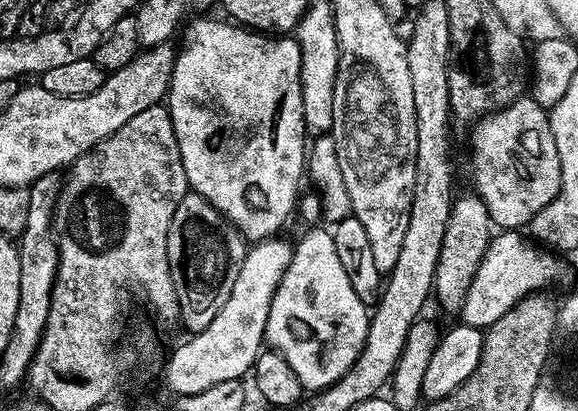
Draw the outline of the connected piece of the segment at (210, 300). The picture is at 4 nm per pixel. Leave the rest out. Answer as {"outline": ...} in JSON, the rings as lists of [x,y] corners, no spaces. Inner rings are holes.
{"outline":[[[189,191],[178,203],[166,239],[166,255],[174,291],[178,295],[179,324],[188,328],[189,334],[200,333],[210,327],[214,315],[222,311],[222,303],[230,299],[230,290],[242,271],[249,242],[243,233],[225,219],[202,195]]]}

